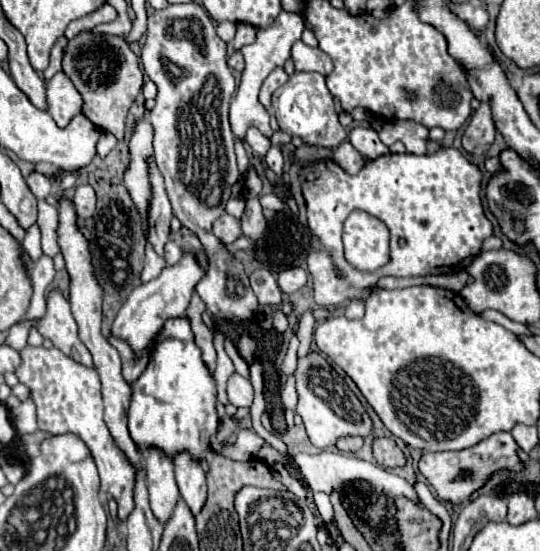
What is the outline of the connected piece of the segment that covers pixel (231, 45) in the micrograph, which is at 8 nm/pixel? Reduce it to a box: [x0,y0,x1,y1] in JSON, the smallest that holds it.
[228,24,256,58]

